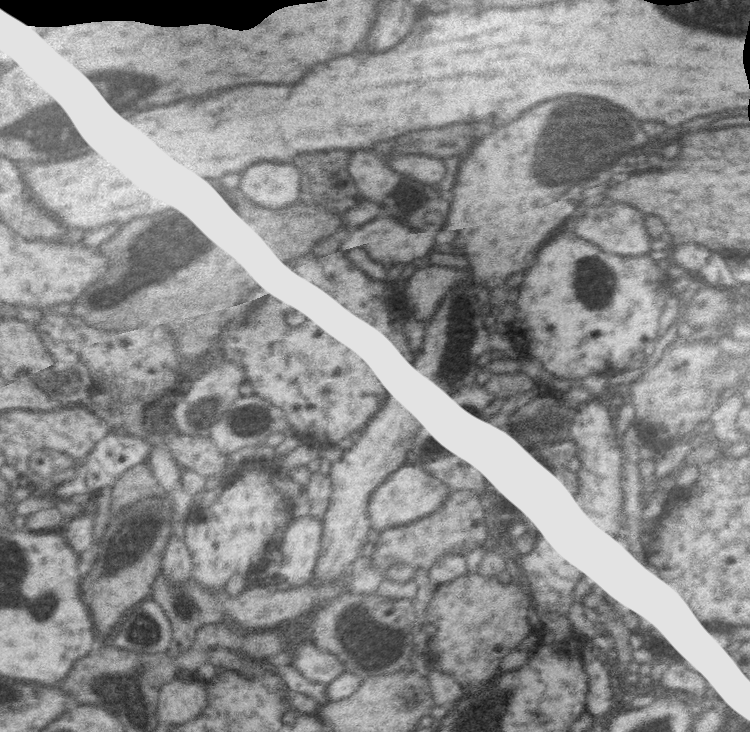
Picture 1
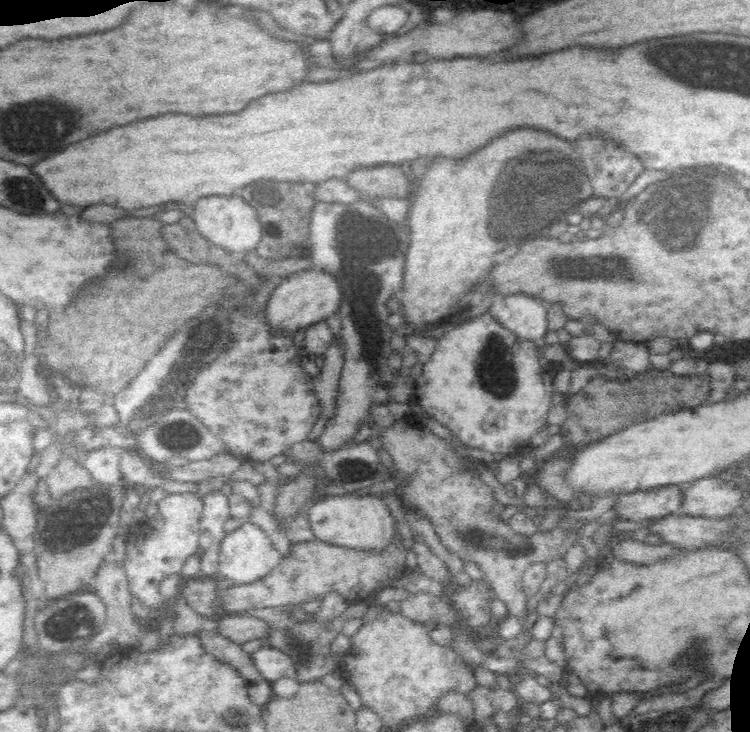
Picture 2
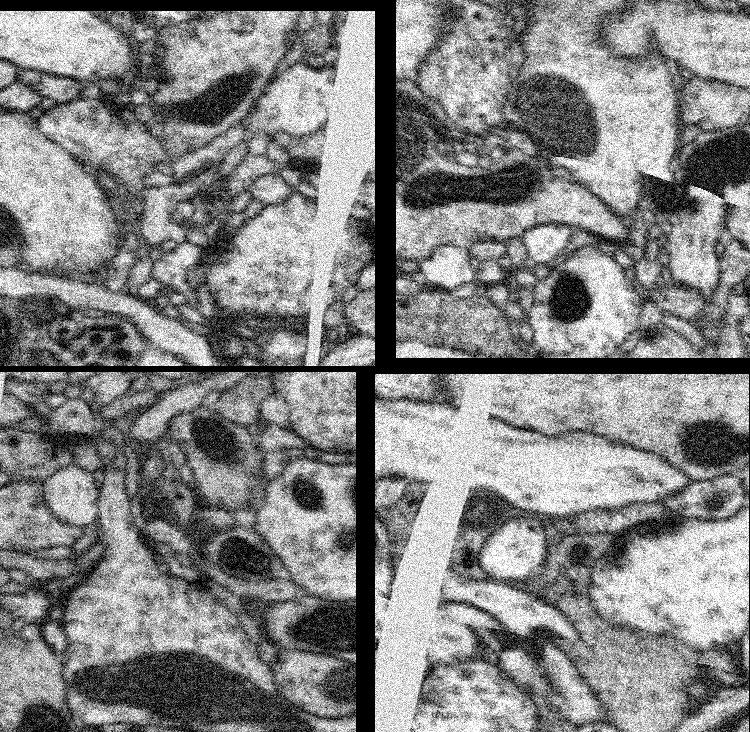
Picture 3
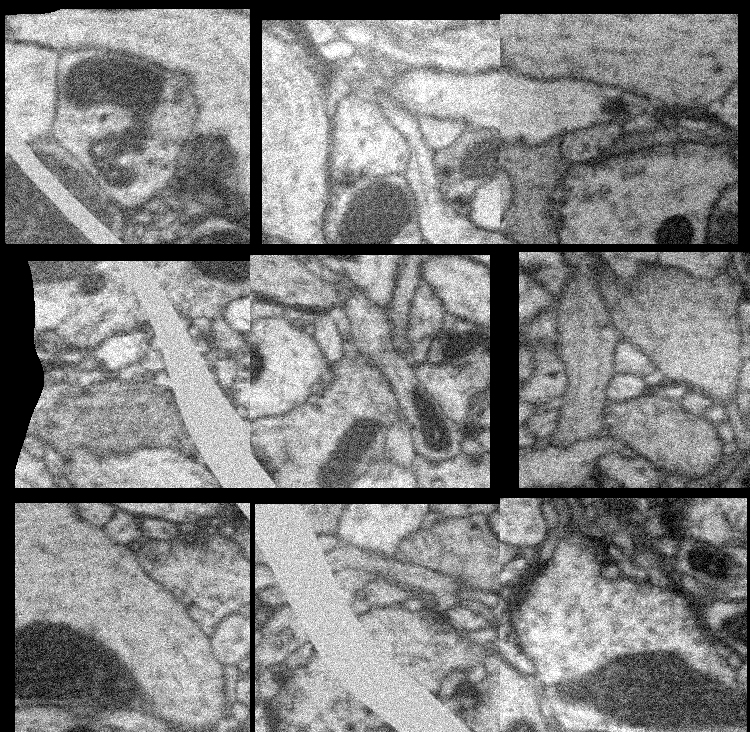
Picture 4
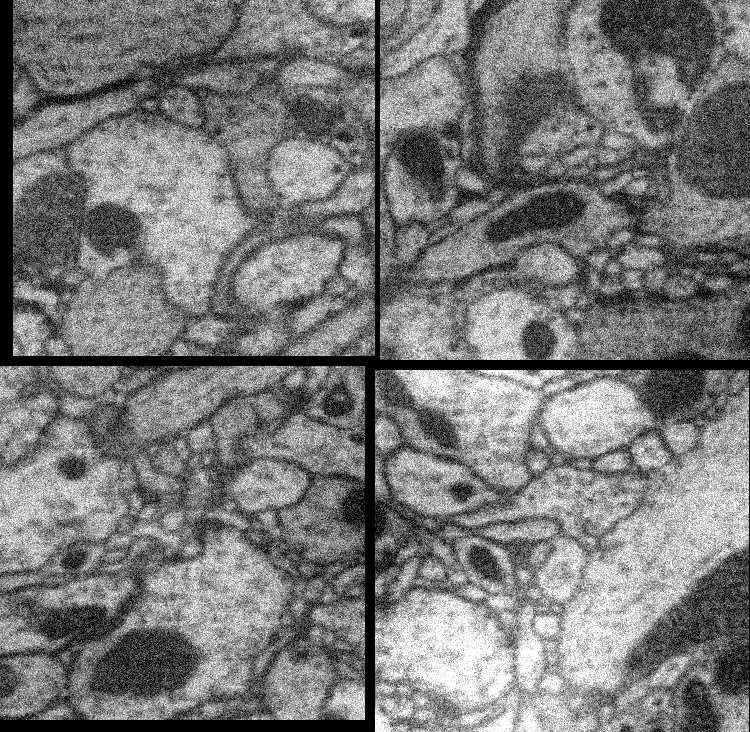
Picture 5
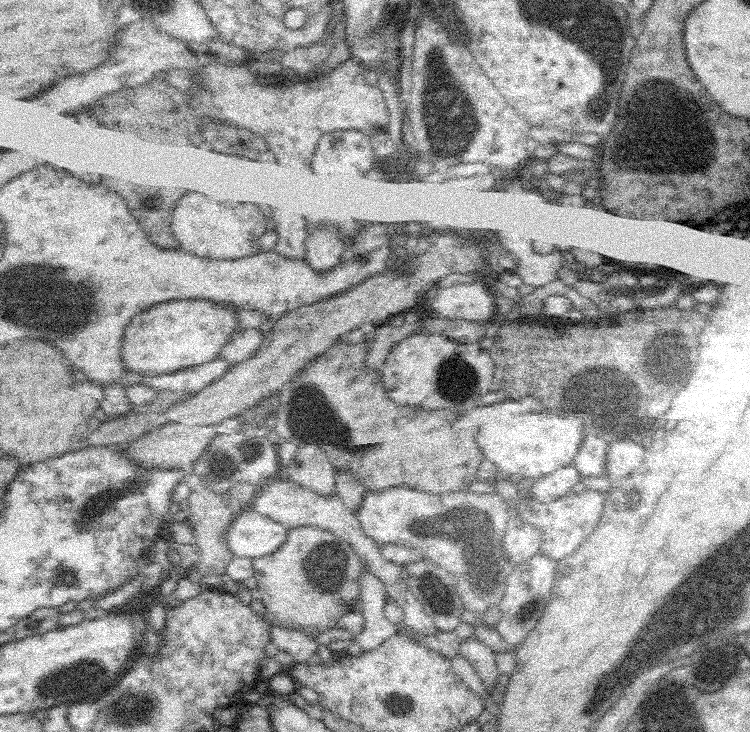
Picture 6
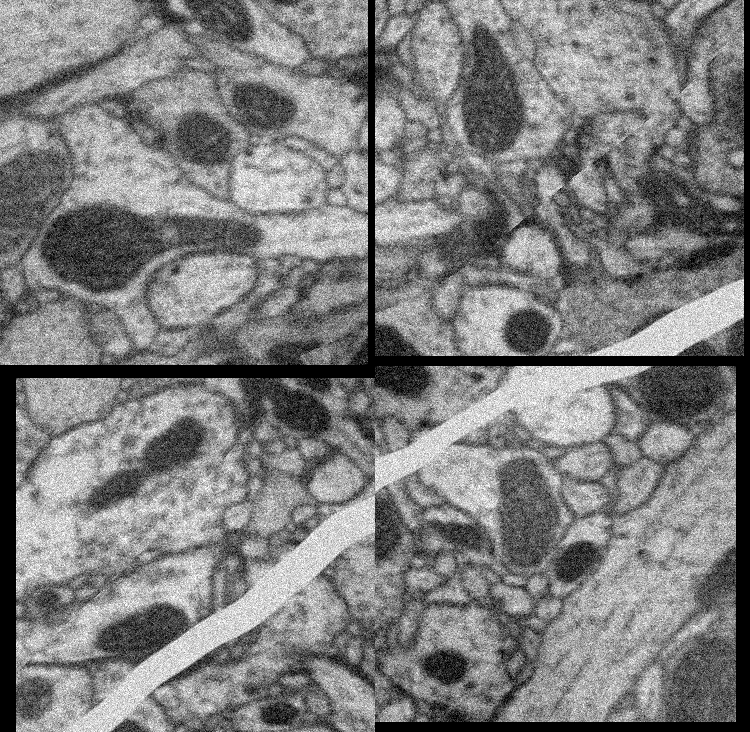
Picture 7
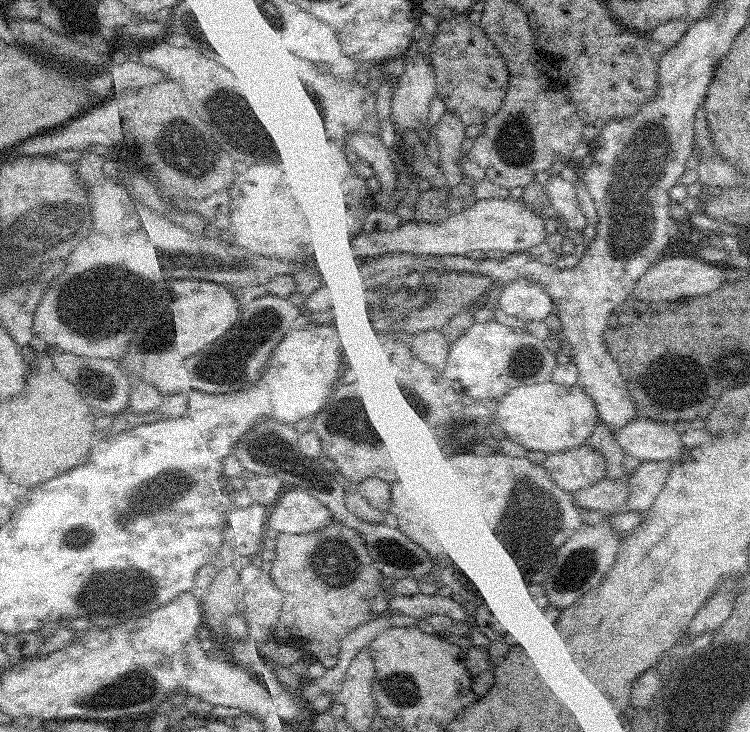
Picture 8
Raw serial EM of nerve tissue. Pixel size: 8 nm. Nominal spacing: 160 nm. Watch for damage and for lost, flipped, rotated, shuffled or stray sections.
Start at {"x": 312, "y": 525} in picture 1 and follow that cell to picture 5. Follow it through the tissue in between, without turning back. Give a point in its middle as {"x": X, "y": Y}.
{"x": 264, "y": 484}

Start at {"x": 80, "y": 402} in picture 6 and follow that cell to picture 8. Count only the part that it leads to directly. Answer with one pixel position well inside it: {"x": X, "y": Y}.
{"x": 46, "y": 432}

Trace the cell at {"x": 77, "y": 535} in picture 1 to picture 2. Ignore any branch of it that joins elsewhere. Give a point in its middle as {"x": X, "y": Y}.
{"x": 20, "y": 513}

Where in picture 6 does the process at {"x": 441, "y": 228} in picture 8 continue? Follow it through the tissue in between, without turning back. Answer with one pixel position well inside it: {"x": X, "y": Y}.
{"x": 78, "y": 265}

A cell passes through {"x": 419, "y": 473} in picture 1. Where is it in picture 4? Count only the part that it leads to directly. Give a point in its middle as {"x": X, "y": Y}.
{"x": 384, "y": 514}

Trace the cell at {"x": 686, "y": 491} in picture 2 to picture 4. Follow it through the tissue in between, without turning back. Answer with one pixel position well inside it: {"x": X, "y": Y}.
{"x": 97, "y": 510}

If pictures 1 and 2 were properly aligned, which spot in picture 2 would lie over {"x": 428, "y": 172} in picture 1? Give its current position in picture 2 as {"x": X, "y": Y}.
{"x": 379, "y": 216}

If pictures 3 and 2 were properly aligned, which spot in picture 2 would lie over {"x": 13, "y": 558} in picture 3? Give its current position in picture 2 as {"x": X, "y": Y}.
{"x": 308, "y": 618}

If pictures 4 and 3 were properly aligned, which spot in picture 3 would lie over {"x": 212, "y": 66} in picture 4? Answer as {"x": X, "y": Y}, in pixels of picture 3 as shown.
{"x": 561, "y": 14}

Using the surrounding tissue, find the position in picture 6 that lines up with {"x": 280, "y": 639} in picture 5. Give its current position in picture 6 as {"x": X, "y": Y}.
{"x": 258, "y": 687}

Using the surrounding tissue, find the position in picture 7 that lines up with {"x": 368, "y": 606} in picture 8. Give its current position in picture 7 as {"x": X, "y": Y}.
{"x": 410, "y": 586}

